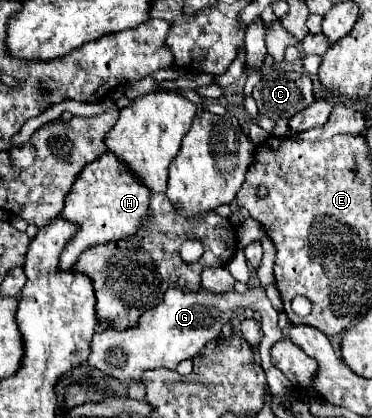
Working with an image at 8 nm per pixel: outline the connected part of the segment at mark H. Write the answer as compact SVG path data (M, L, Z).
M106 152L104 156L94 160L94 164L88 164L82 170L82 176L78 176L74 188L70 190L70 196L66 198L66 206L60 216L80 226L60 258L60 268L66 270L76 264L78 256L86 248L94 244L106 244L126 236L134 236L142 228L142 224L146 224L152 216L150 188L146 188L146 184L130 168L126 168L122 160Z

